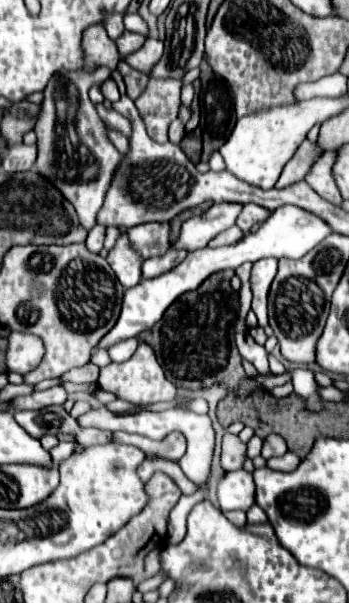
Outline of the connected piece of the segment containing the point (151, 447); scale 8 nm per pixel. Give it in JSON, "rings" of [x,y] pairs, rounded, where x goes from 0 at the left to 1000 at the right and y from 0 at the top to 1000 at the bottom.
{"rings":[[[332,716],[327,733],[395,740],[424,756],[447,756],[447,760],[493,763],[493,766],[510,766],[533,750],[533,730],[516,716],[487,716],[470,730],[430,730],[418,723],[395,723],[395,720]]]}

